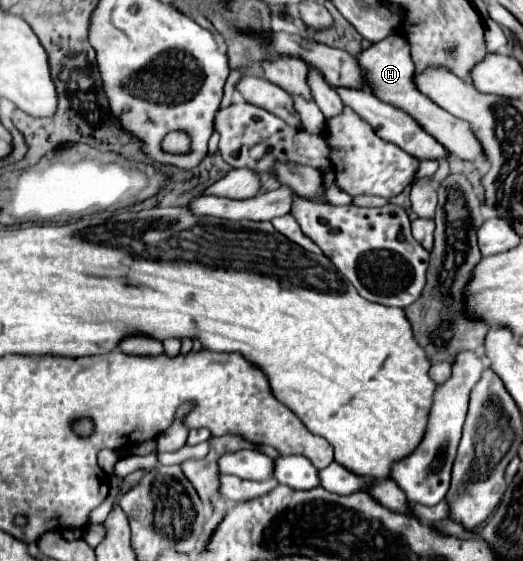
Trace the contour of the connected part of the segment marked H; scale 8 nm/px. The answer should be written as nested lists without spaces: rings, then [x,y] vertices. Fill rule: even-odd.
[[[392,34],[376,44],[372,44],[370,48],[366,48],[364,52],[360,52],[356,56],[358,66],[362,68],[362,82],[364,82],[364,90],[372,92],[376,98],[380,98],[386,104],[392,104],[400,110],[404,110],[406,114],[410,114],[430,136],[434,136],[450,154],[464,158],[464,160],[474,160],[476,156],[482,156],[482,148],[480,142],[474,138],[474,134],[470,132],[468,124],[450,116],[448,112],[444,112],[440,106],[436,106],[428,96],[424,96],[418,86],[414,84],[414,64],[410,60],[410,48],[408,42],[404,40],[402,34]]]

